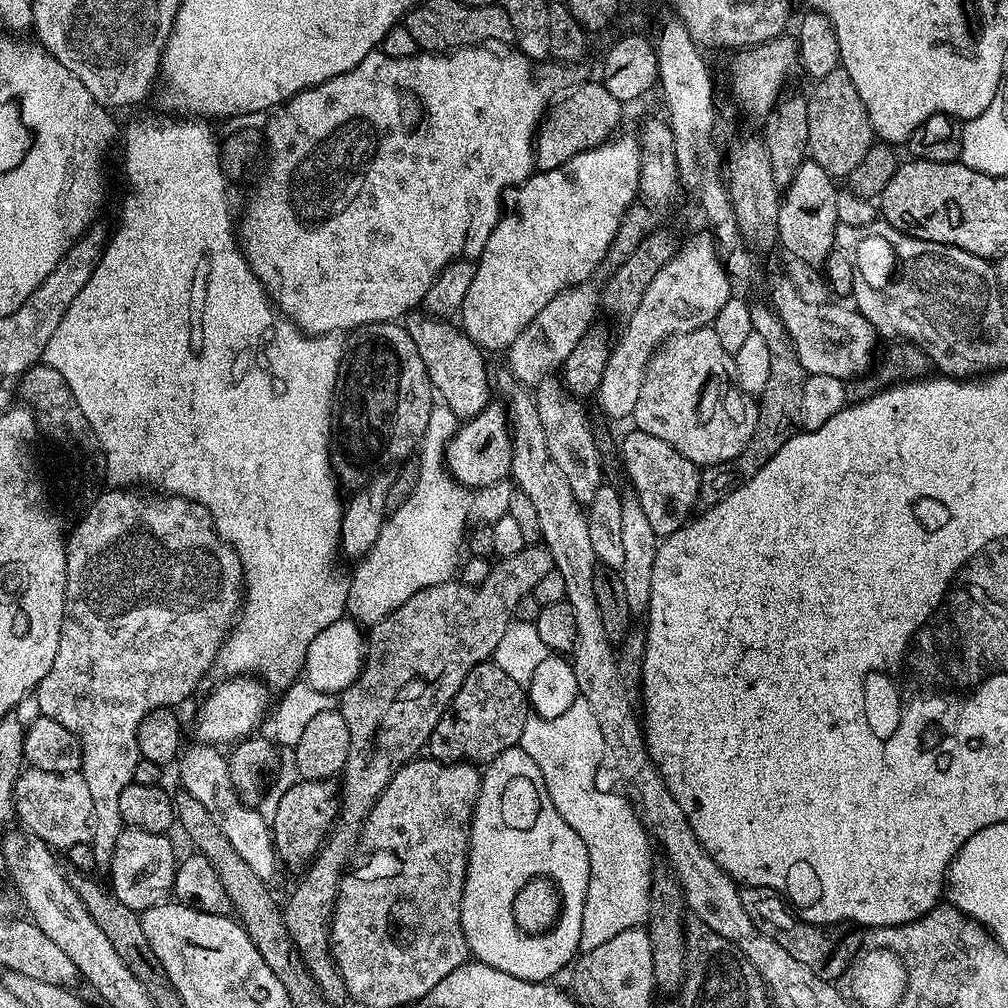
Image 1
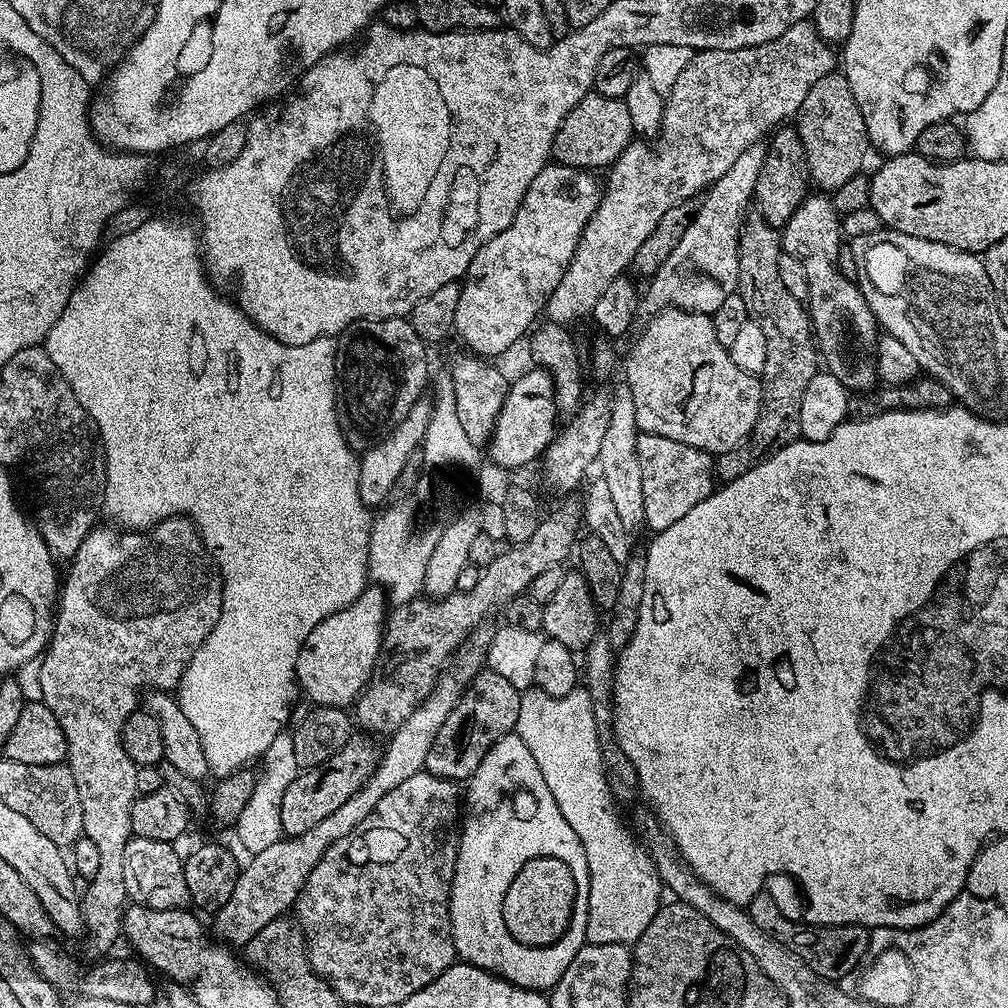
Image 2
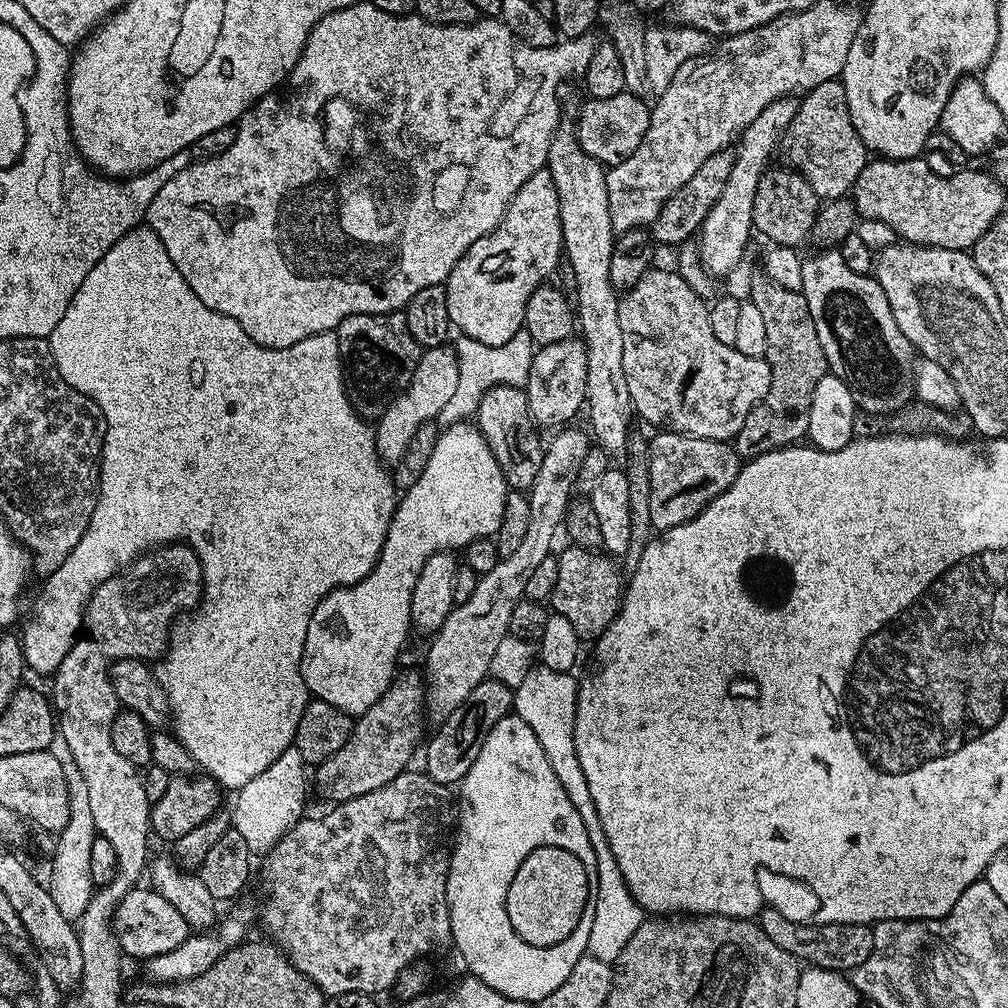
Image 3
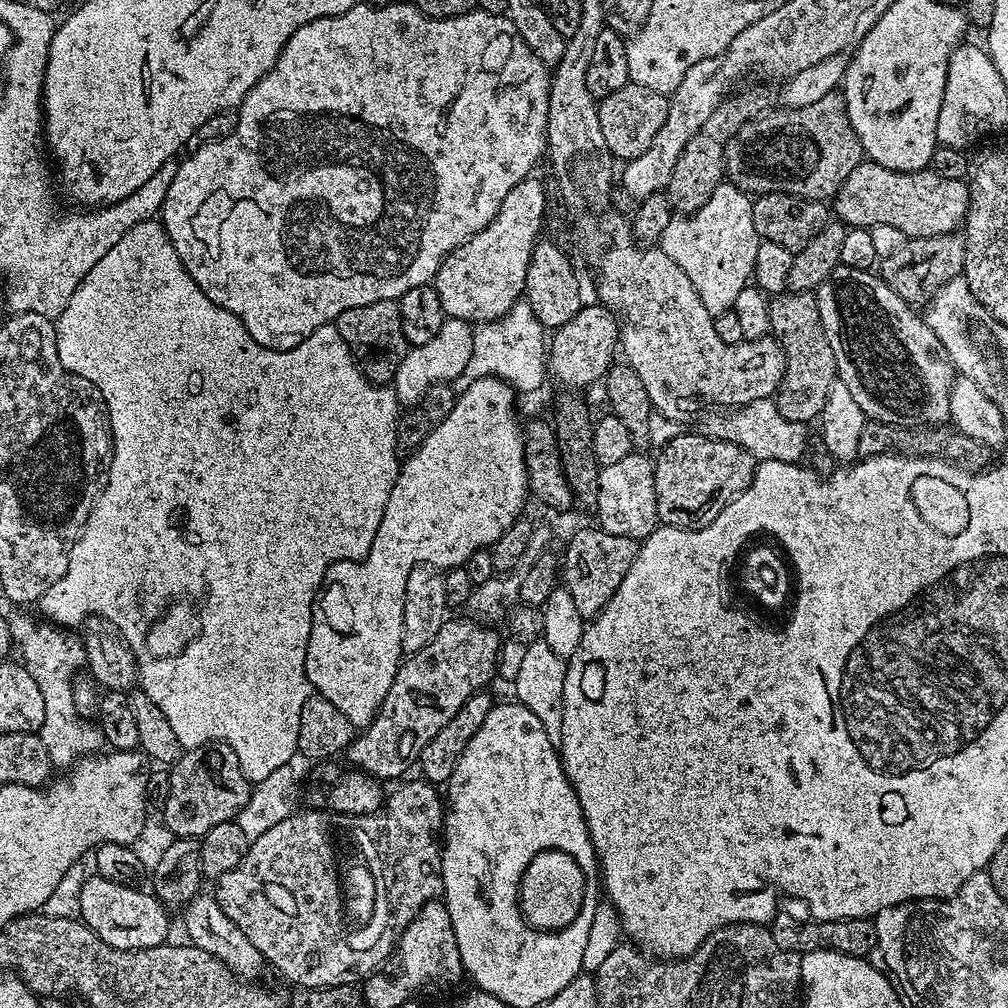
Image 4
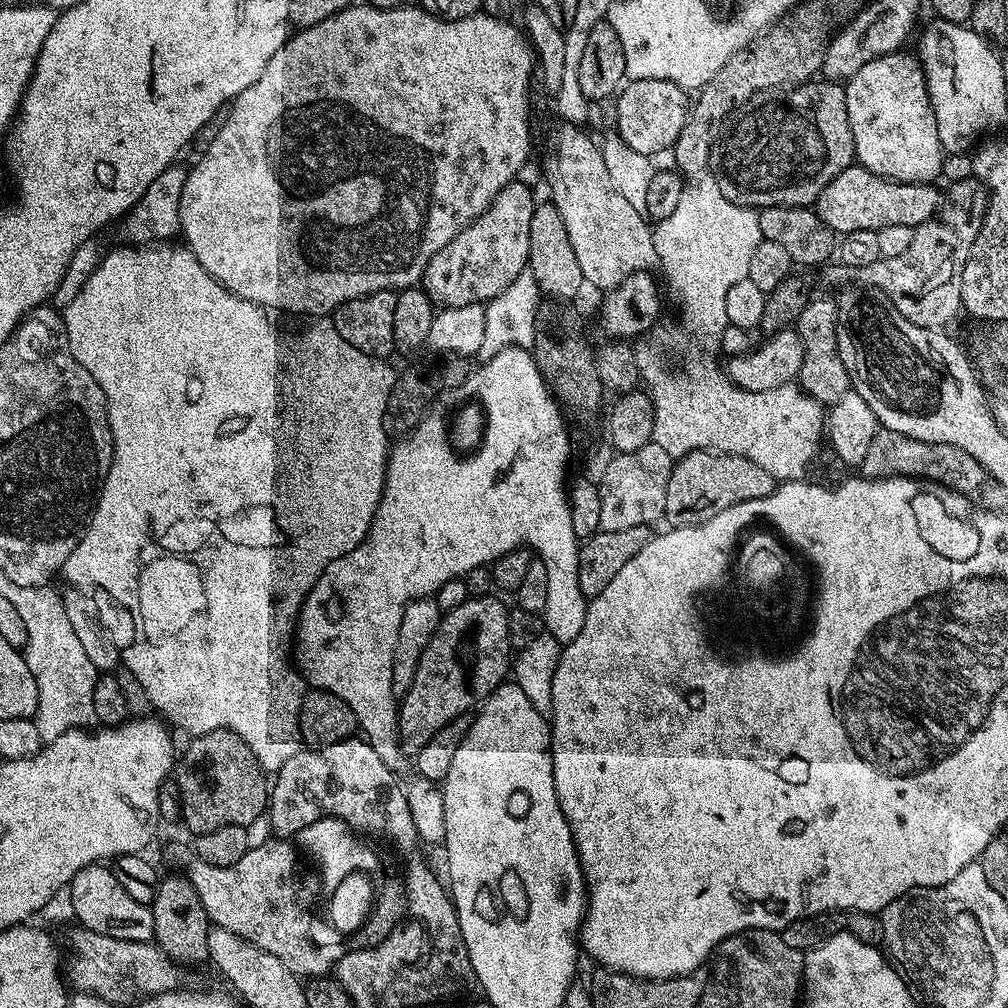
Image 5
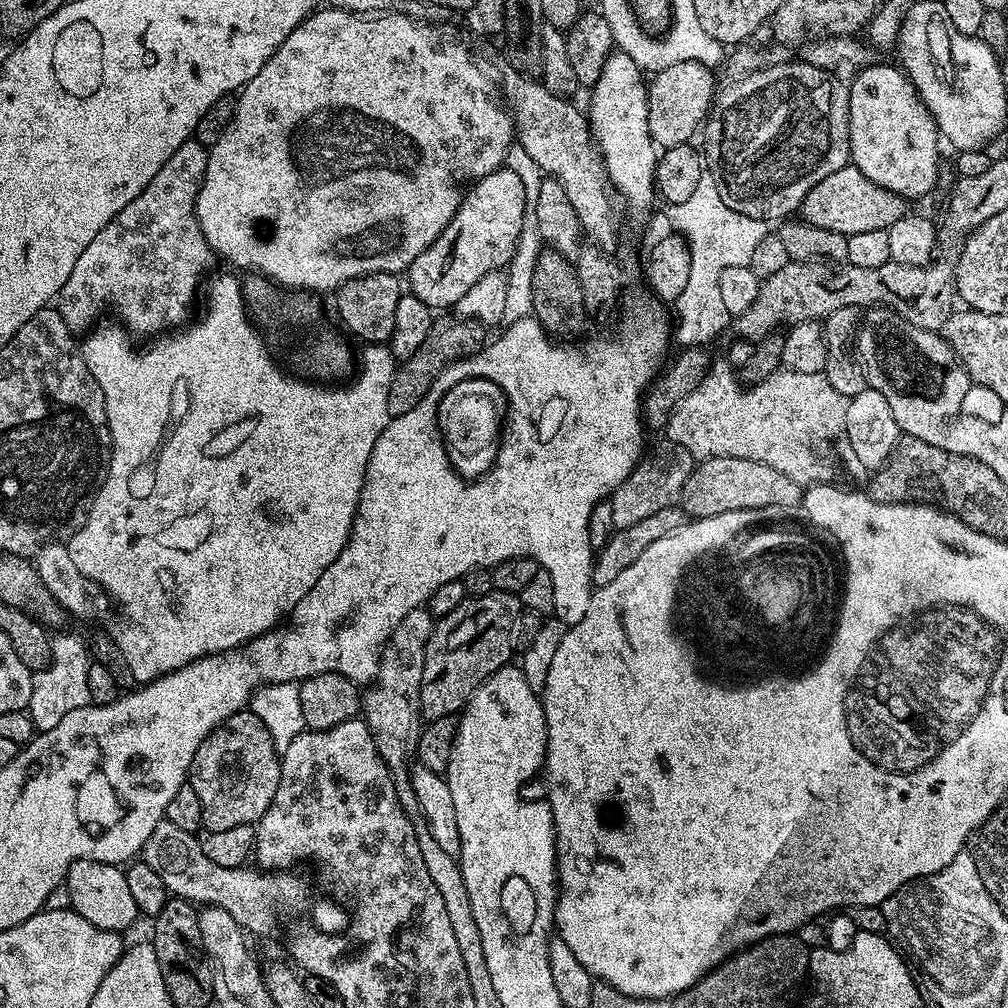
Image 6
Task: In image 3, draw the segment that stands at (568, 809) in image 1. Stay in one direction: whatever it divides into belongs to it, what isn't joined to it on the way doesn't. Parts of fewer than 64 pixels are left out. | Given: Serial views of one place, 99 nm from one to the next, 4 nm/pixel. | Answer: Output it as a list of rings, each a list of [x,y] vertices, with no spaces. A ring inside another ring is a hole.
[[[534,666],[530,674],[526,674],[522,686],[514,689],[512,706],[514,714],[522,718],[522,722],[526,722],[530,730],[534,730],[534,735],[550,762],[550,768],[557,775],[558,782],[562,782],[562,790],[566,790],[566,798],[570,798],[570,802],[574,802],[574,810],[582,814],[586,834],[594,846],[598,870],[598,894],[594,902],[594,922],[590,925],[587,955],[613,965],[618,954],[622,954],[626,942],[630,942],[634,930],[638,930],[638,926],[646,918],[646,913],[630,894],[626,878],[622,878],[622,870],[618,870],[618,862],[614,862],[614,854],[606,842],[602,822],[598,822],[598,810],[594,810],[594,798],[590,798],[590,786],[586,786],[582,765],[576,757],[574,722],[580,685],[577,677],[574,677],[572,672],[559,672],[543,666]]]

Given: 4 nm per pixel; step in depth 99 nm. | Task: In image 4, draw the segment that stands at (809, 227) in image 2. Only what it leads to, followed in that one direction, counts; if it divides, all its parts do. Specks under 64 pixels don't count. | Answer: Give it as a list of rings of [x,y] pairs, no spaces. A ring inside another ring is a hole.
[[[841,266],[835,268],[832,271],[832,276],[826,278],[826,282],[822,282],[819,288],[815,289],[814,295],[818,302],[818,314],[822,318],[822,330],[826,330],[826,339],[830,341],[830,350],[834,350],[839,383],[844,384],[846,390],[850,390],[854,402],[858,402],[858,406],[862,406],[864,415],[868,420],[881,420],[887,424],[897,424],[900,428],[937,427],[949,421],[949,396],[956,377],[955,368],[945,355],[945,348],[938,341],[938,336],[930,330],[928,324],[917,313],[916,315],[912,313],[915,311],[897,292],[890,290],[890,286],[881,276],[872,270],[863,272]]]

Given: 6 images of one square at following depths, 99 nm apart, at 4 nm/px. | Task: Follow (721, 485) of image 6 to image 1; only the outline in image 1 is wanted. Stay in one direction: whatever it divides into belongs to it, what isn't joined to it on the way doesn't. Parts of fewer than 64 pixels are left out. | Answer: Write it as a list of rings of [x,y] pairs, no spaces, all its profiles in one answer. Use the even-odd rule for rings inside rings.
[[[639,430],[631,431],[625,434],[620,444],[620,460],[632,483],[631,491],[638,498],[654,534],[663,538],[684,527],[693,515],[692,507],[697,507],[700,499],[701,469],[690,462],[690,458],[678,454],[674,446],[662,442],[662,438],[654,438],[654,434]]]

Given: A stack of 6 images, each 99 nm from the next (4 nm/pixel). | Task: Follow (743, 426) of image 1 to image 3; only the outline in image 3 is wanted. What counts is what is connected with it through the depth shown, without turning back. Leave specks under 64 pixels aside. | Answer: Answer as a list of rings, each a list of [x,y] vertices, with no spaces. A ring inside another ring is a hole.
[[[649,270],[642,279],[634,285],[633,288],[627,289],[619,297],[620,309],[618,310],[618,323],[622,326],[622,370],[626,370],[626,386],[630,390],[632,407],[635,415],[640,416],[648,424],[660,424],[661,429],[670,432],[681,432],[694,438],[710,438],[711,440],[723,440],[725,442],[735,441],[738,430],[742,430],[742,422],[756,409],[762,398],[766,398],[766,390],[770,390],[770,366],[763,356],[751,356],[742,354],[737,348],[726,342],[718,342],[714,338],[714,330],[710,330],[710,318],[708,317],[708,304],[705,297],[684,281],[679,271],[656,272]]]

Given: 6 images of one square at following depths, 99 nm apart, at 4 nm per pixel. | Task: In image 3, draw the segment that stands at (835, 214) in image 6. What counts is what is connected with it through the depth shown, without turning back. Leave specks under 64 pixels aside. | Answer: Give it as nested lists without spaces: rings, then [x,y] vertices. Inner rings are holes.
[[[923,158],[915,160],[869,159],[862,174],[858,174],[850,193],[856,207],[857,217],[886,222],[890,230],[897,232],[901,241],[910,244],[923,244],[926,248],[945,248],[963,252],[970,250],[990,230],[990,226],[1005,211],[1006,190],[996,181],[995,175],[988,172],[965,170],[958,174],[939,176],[926,166]]]

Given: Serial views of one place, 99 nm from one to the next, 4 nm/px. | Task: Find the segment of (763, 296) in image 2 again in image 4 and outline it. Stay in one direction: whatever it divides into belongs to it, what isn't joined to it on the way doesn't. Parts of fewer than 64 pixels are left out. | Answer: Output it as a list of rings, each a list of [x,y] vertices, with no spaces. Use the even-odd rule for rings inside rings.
[[[787,290],[773,295],[768,301],[768,323],[771,335],[782,346],[786,354],[786,374],[782,374],[780,389],[774,397],[782,418],[790,418],[790,422],[808,426],[819,417],[826,406],[826,398],[830,398],[830,390],[838,382],[834,350],[830,350],[830,341],[826,339],[826,330],[822,330],[822,318],[818,314],[818,302],[812,292],[789,292]]]

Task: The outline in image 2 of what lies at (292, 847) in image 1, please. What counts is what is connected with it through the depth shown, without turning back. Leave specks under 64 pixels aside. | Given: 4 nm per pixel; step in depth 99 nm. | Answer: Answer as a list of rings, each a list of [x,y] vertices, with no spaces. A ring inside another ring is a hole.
[[[353,734],[348,737],[346,746],[338,750],[338,754],[326,758],[326,762],[318,766],[298,772],[294,782],[286,787],[281,800],[281,830],[285,837],[306,834],[306,830],[318,826],[322,818],[334,814],[334,810],[338,810],[346,798],[351,798],[371,778],[378,763],[378,744],[376,748],[372,740],[375,739],[368,734]]]

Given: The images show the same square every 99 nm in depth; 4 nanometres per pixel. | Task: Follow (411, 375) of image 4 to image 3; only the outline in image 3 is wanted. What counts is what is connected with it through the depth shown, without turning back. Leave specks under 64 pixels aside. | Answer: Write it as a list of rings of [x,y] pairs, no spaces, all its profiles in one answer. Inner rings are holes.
[[[441,346],[439,348],[425,348],[420,353],[420,361],[414,370],[414,378],[404,387],[403,392],[393,400],[392,405],[375,421],[374,431],[376,434],[376,452],[380,455],[385,465],[395,466],[400,463],[406,452],[406,446],[410,446],[410,438],[418,434],[423,424],[435,421],[440,412],[454,398],[454,390],[458,390],[458,358],[456,349],[452,346]]]

